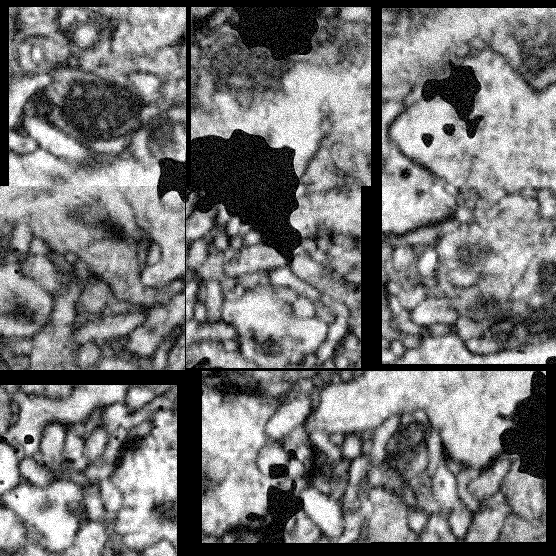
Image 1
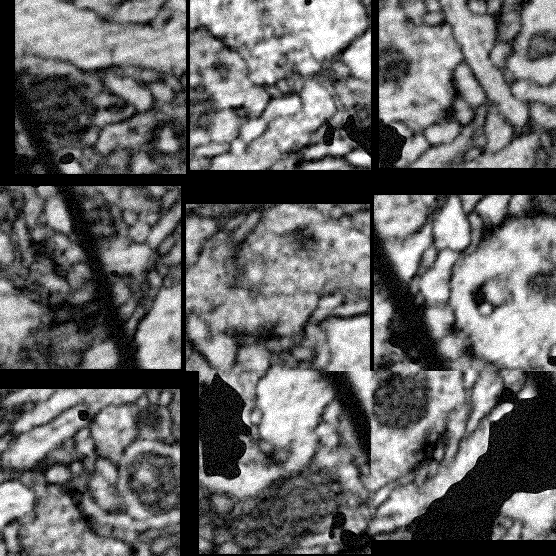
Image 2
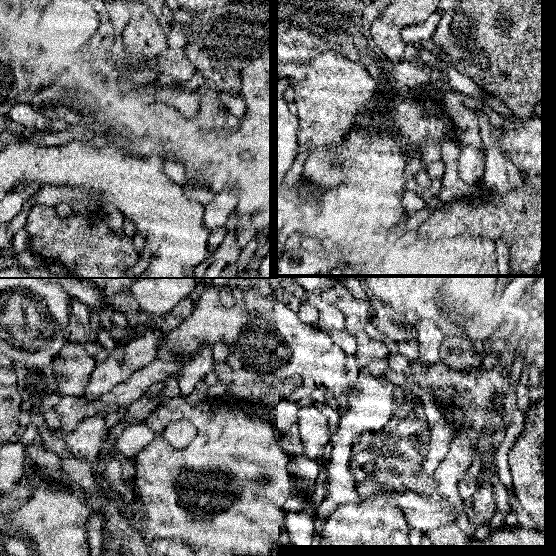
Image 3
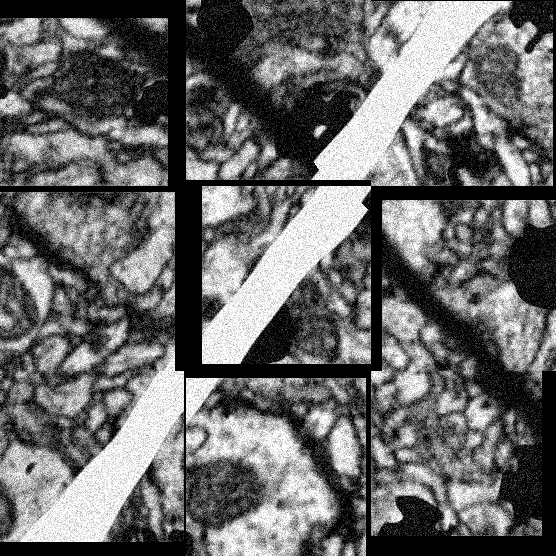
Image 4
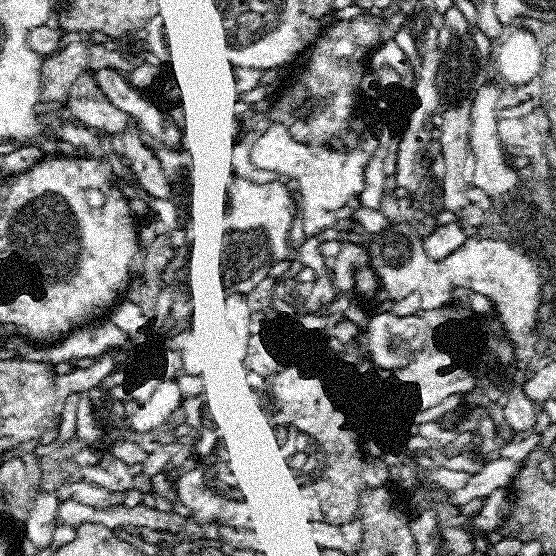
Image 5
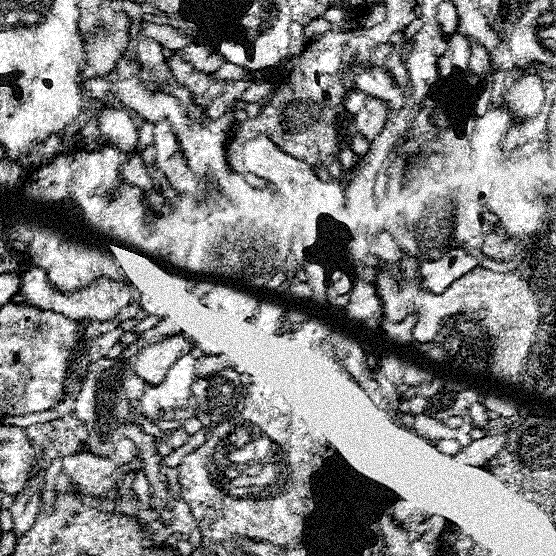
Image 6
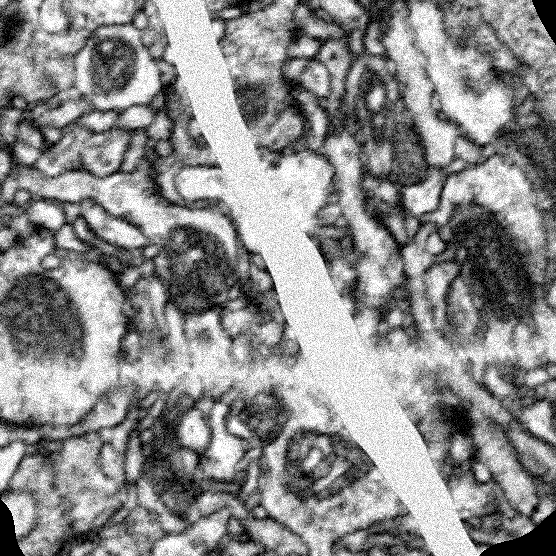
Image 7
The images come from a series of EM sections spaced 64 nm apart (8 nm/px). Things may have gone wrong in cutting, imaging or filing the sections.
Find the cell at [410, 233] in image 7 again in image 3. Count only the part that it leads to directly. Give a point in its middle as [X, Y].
[233, 104]

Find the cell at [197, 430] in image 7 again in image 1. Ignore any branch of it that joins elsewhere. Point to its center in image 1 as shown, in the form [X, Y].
[268, 335]

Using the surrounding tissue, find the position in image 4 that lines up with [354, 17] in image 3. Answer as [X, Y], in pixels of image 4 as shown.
[355, 28]

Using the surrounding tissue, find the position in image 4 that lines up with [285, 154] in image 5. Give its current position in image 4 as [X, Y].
[147, 261]

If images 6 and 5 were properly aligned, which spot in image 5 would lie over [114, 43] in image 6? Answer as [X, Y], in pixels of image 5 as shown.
[71, 73]

